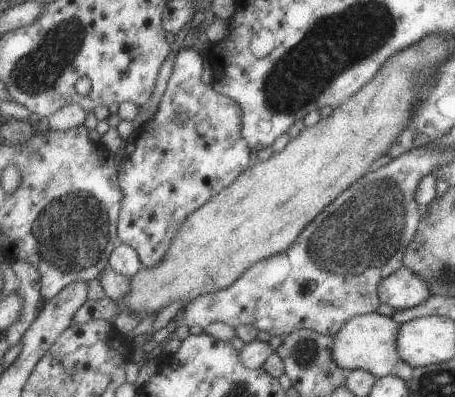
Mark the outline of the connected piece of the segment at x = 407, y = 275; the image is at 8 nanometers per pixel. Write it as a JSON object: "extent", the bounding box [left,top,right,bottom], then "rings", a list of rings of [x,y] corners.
{"extent":[377,266,431,310],"rings":[[[400,266],[394,273],[380,280],[377,294],[379,303],[386,303],[395,310],[405,310],[426,301],[431,291],[417,273]]]}

